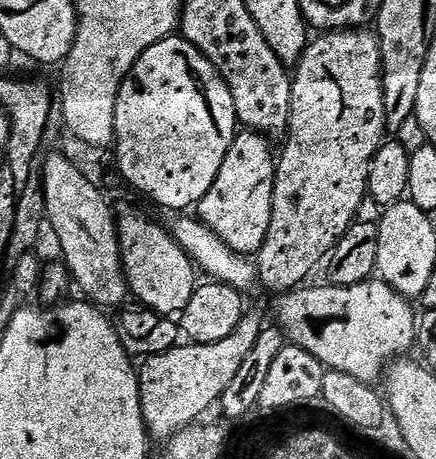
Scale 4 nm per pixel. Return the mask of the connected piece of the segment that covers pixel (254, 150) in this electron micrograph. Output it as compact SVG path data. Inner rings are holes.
M241 129L234 144L230 144L230 152L226 152L226 160L222 160L222 168L218 168L214 184L210 184L210 192L206 192L198 203L200 221L205 222L230 249L239 254L255 256L270 228L276 179L276 162L271 145L273 143L265 135Z

